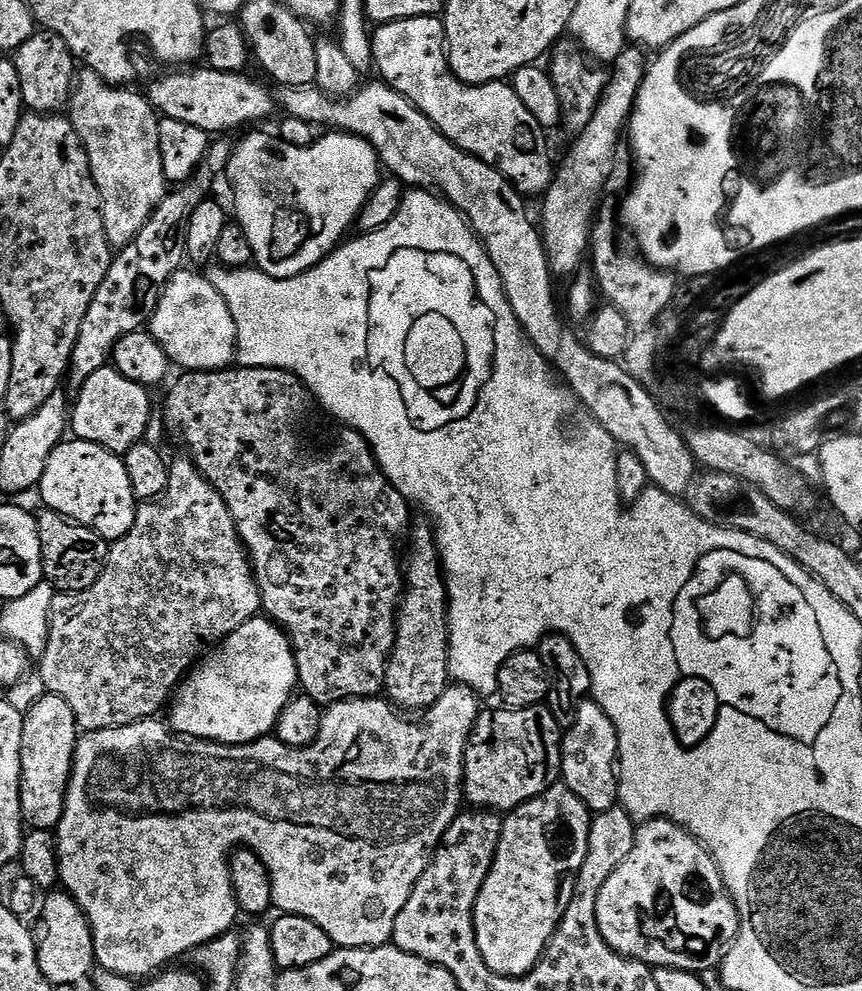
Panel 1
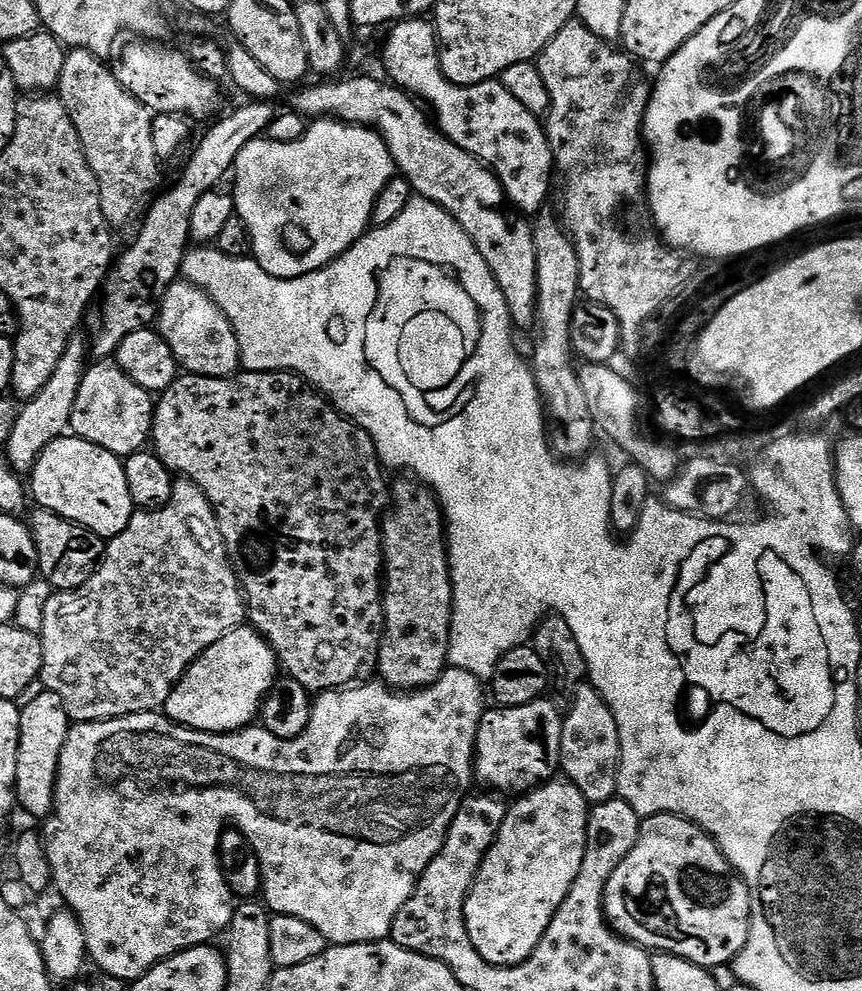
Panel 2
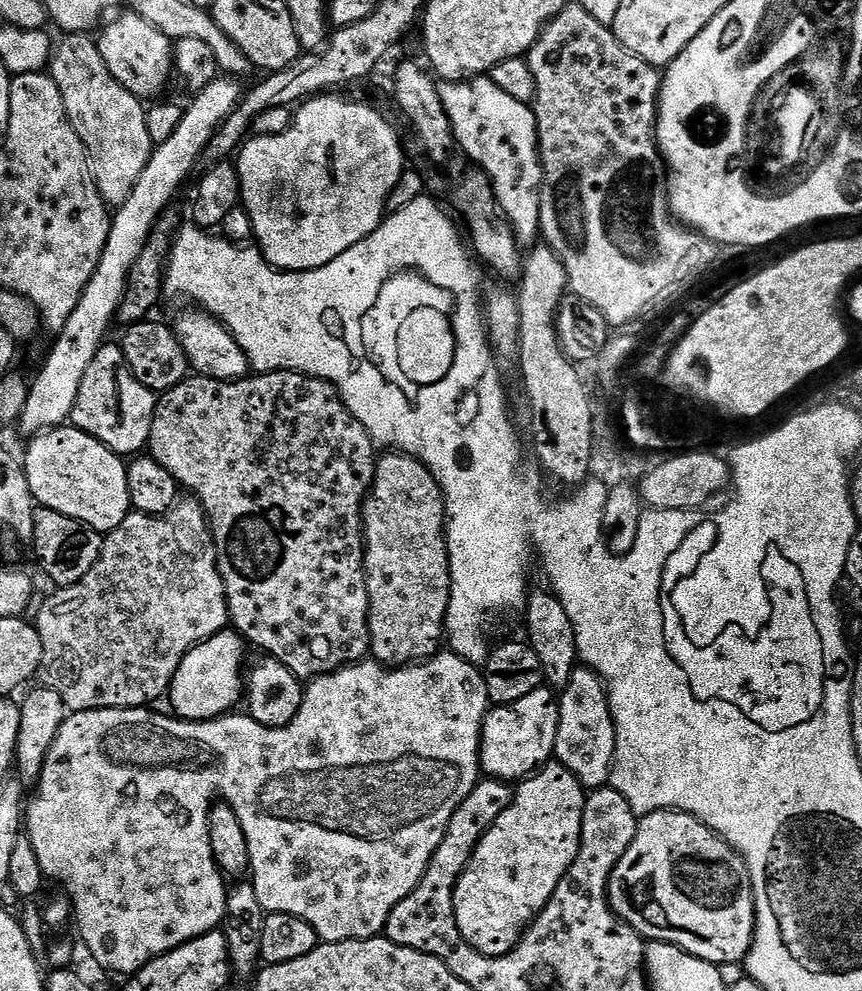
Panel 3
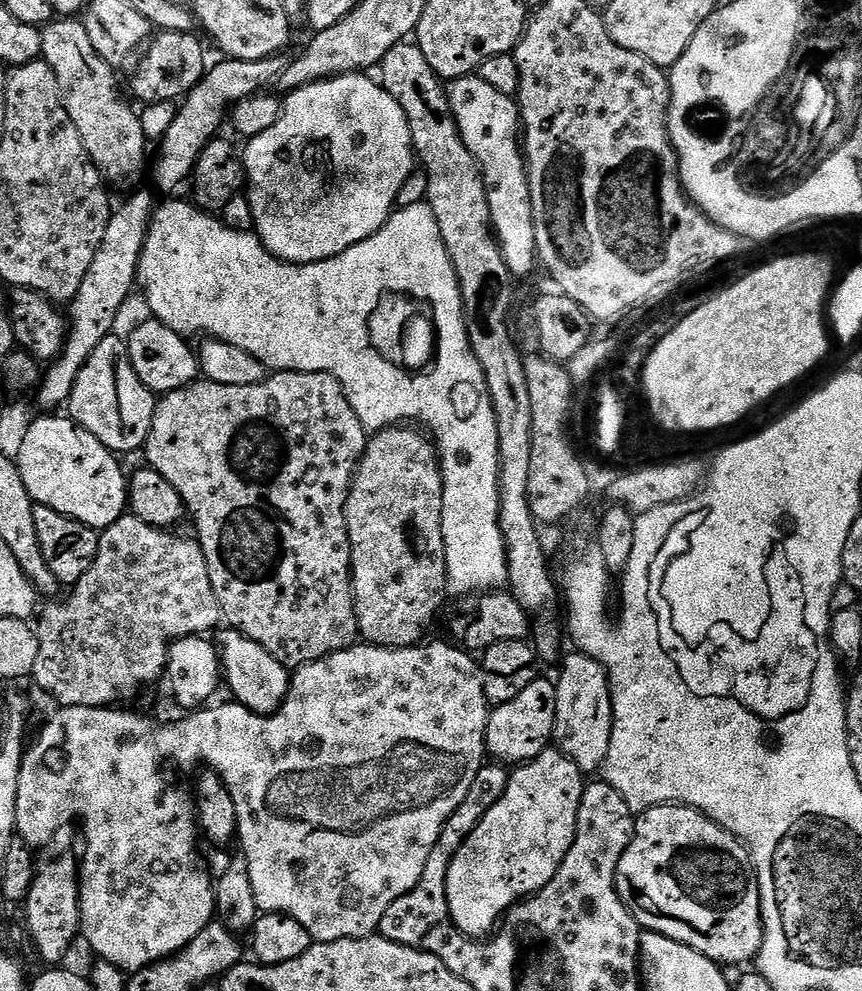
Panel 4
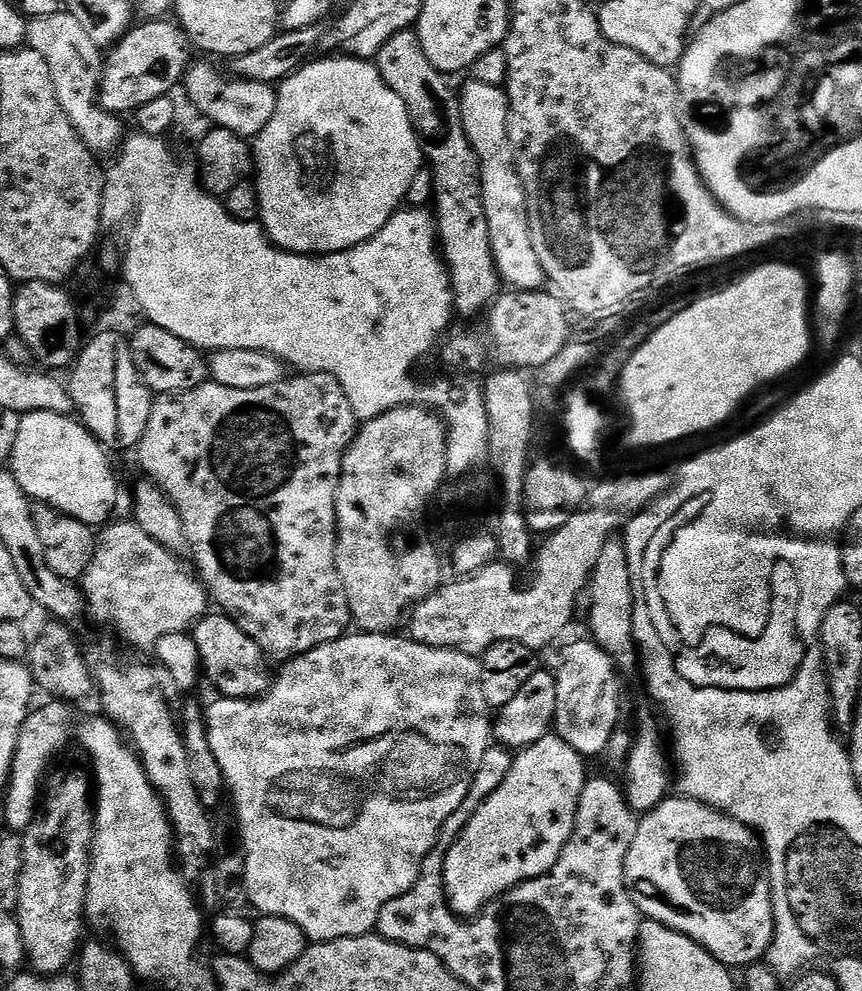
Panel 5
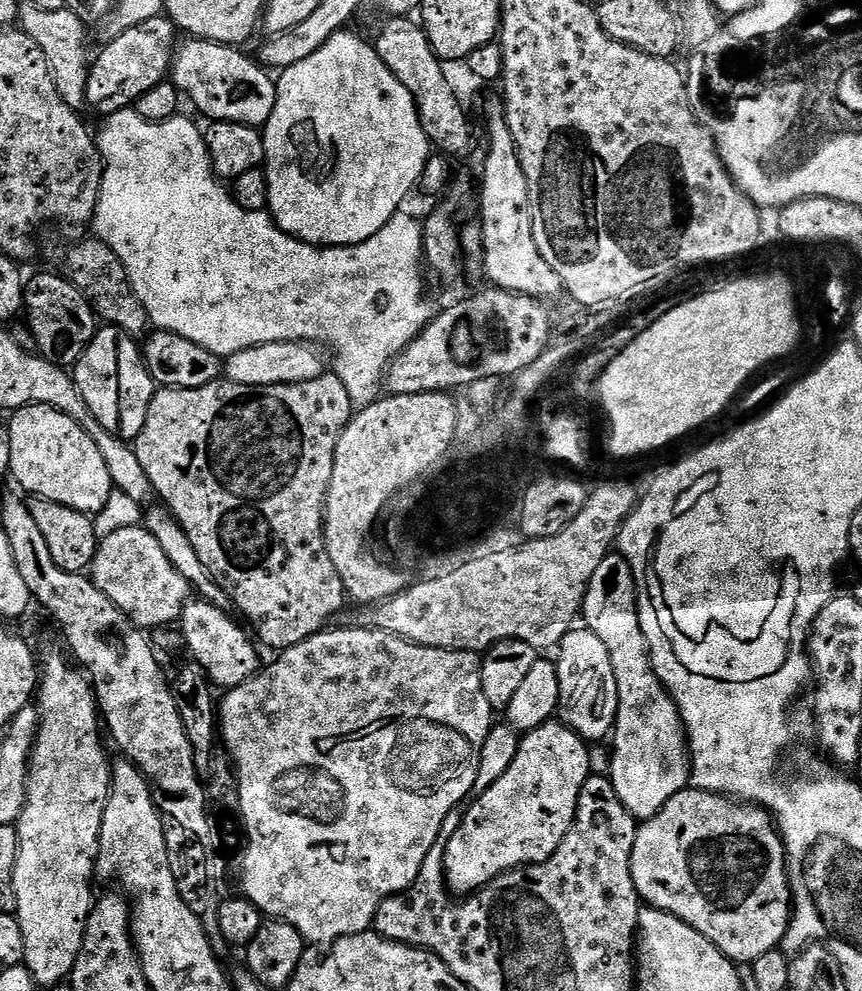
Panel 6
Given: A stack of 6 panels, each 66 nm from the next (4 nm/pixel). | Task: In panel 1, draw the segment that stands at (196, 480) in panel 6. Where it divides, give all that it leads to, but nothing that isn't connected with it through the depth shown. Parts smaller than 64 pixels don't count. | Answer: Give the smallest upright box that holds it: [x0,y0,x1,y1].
[164,366,413,706]

